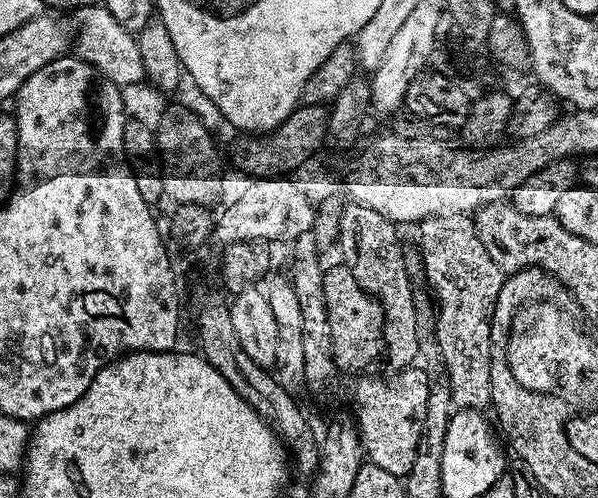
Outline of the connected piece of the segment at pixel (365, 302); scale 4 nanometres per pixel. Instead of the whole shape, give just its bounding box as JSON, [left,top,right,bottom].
[324,264,385,372]

